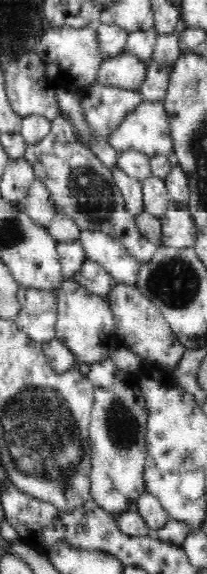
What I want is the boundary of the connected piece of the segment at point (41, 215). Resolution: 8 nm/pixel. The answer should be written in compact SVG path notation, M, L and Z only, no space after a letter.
M37 178L30 182L23 204L24 212L27 212L36 225L43 228L47 228L55 217L55 201L51 198L48 188Z

